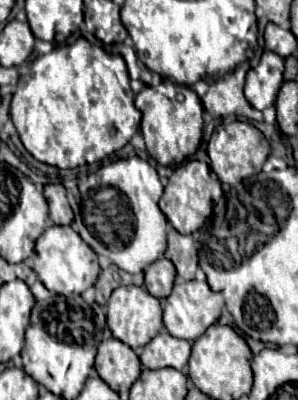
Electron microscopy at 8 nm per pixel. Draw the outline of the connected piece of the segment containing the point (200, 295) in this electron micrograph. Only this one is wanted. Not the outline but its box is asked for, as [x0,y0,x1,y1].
[160,281,223,341]

